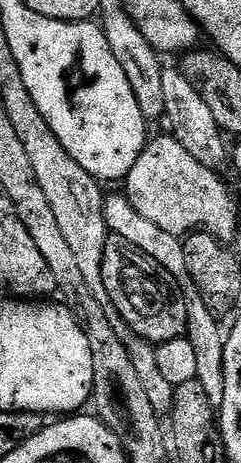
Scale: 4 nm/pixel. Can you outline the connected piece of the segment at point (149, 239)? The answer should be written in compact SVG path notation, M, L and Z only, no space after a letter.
M119 192L119 194L108 193L104 197L103 215L107 221L108 231L111 234L121 236L121 240L129 240L129 244L141 248L141 252L145 252L145 256L157 260L157 264L161 268L165 268L165 272L169 272L169 276L173 276L177 288L181 288L187 316L187 332L185 336L190 341L193 349L196 350L196 381L205 390L206 403L210 403L212 409L218 410L223 406L225 396L225 336L222 329L219 330L218 317L208 308L203 294L197 291L197 284L193 284L193 276L189 276L189 264L185 264L185 252L183 251L182 241L176 235L157 228L157 224L152 224L150 220L145 220L145 216L141 216L141 212L137 212L137 208L133 208L133 204L129 204L127 195L123 192Z

